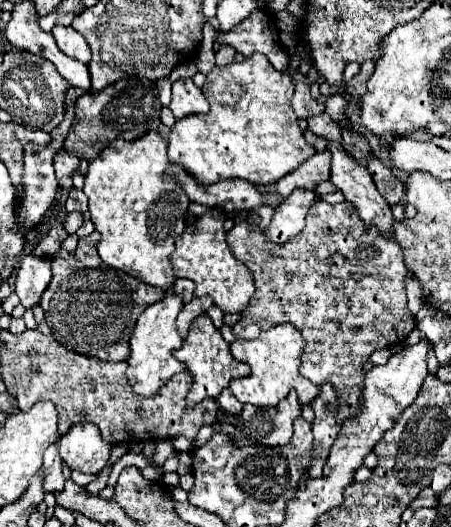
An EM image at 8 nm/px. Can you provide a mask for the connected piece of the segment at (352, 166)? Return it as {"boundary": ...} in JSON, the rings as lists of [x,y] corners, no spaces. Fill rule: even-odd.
{"boundary":[[[325,139],[327,149],[331,151],[331,183],[341,189],[341,193],[345,195],[347,201],[351,201],[355,205],[355,209],[359,211],[359,217],[363,219],[365,225],[375,225],[381,229],[381,233],[391,235],[391,225],[393,225],[393,215],[391,215],[391,207],[389,203],[379,195],[379,191],[375,189],[375,183],[369,175],[369,171],[365,167],[361,167],[345,149],[339,141],[329,141]]]}

